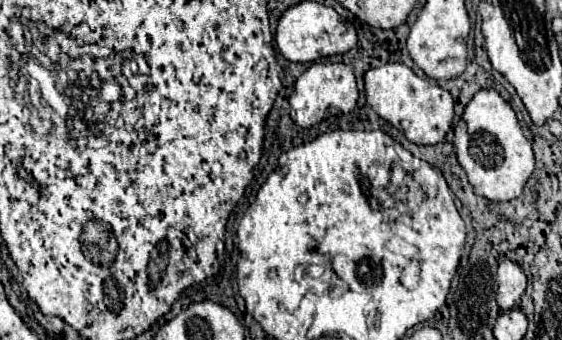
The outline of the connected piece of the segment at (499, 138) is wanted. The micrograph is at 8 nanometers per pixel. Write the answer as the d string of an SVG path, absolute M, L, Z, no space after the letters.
M480 90L474 94L462 120L454 128L454 146L474 192L494 202L518 198L534 172L532 144L524 138L514 110L496 90Z

